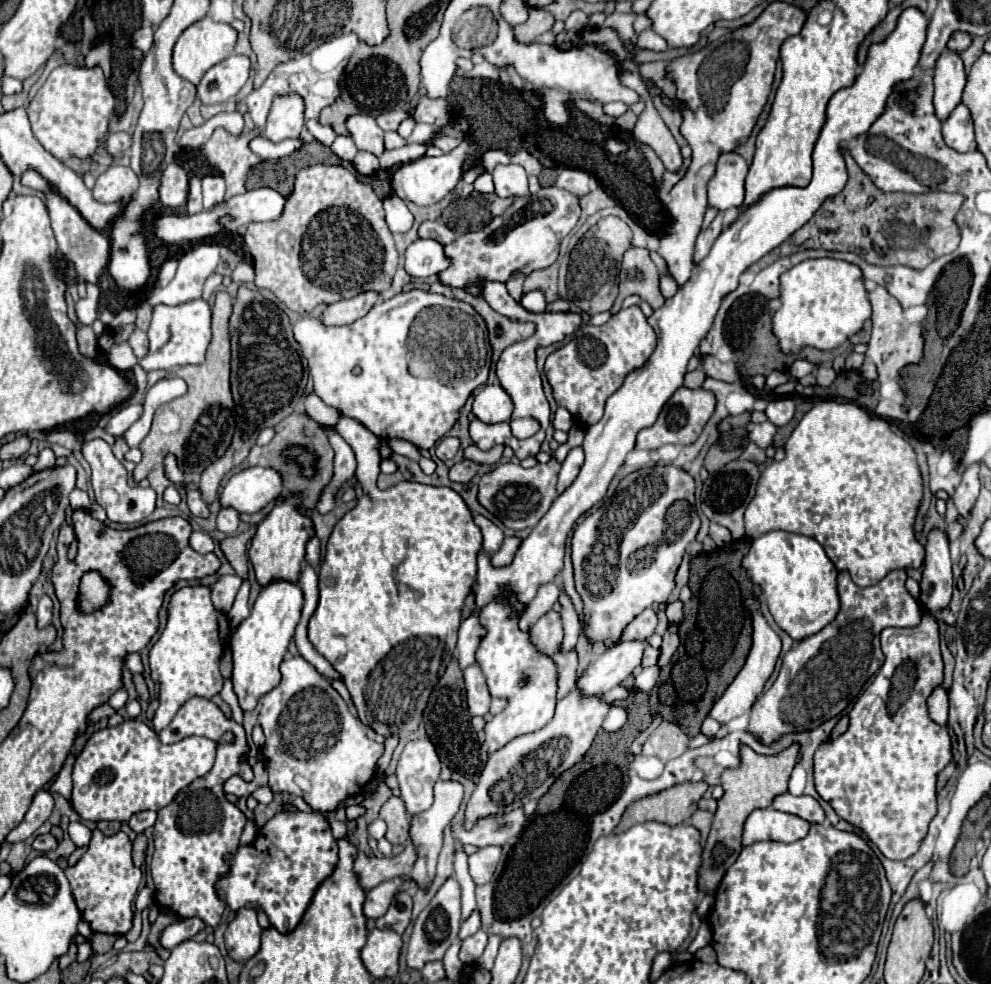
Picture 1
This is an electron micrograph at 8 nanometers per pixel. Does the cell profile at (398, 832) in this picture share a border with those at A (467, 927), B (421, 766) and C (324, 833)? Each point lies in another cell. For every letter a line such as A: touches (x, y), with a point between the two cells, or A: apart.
A: apart
B: touches (404, 805)
C: apart

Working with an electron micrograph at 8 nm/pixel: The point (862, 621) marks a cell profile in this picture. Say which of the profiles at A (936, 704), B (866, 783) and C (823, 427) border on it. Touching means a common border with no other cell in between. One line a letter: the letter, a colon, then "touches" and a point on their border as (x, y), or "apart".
A: apart
B: touches (892, 627)
C: touches (869, 585)

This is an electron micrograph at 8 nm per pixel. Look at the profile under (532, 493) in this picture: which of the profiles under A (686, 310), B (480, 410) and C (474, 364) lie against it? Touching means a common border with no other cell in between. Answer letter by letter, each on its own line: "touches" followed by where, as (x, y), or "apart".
A: touches (544, 514)
B: apart
C: apart

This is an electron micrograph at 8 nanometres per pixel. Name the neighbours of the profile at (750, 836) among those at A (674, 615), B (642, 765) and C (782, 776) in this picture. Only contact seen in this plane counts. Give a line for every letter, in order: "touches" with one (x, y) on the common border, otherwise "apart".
A: apart
B: apart
C: touches (746, 820)

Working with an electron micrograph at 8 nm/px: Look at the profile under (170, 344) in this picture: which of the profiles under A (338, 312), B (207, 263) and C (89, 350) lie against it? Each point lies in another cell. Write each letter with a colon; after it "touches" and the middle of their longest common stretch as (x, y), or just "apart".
A: apart
B: touches (178, 304)
C: apart

